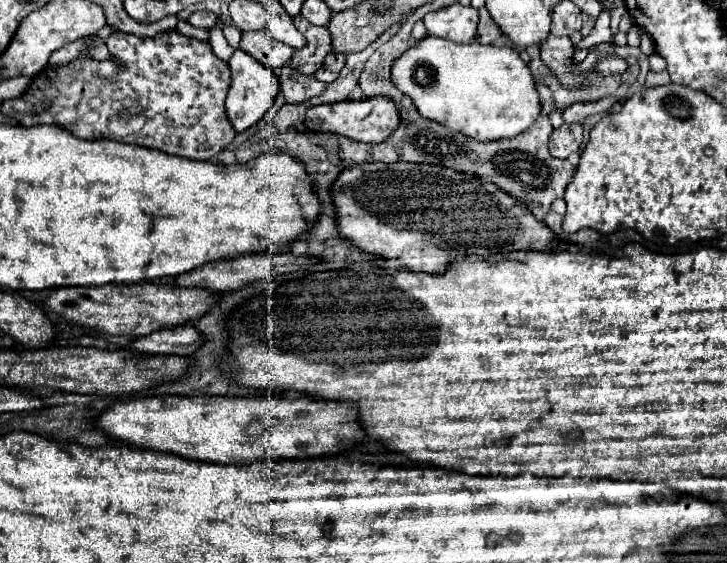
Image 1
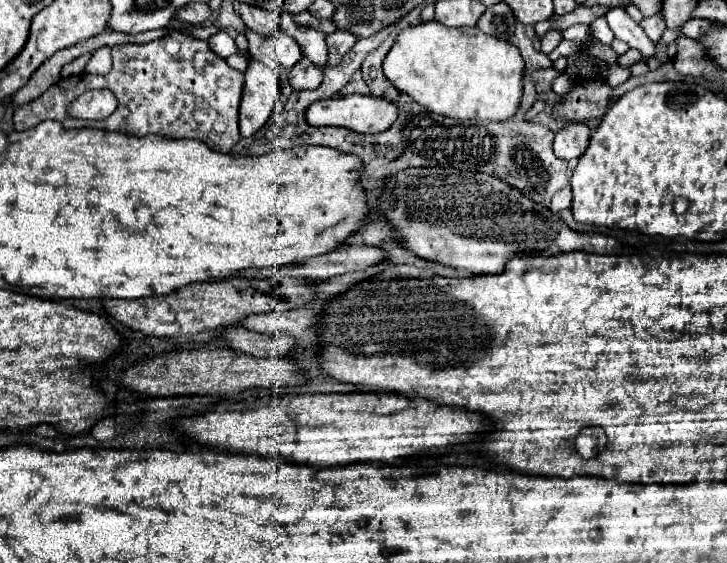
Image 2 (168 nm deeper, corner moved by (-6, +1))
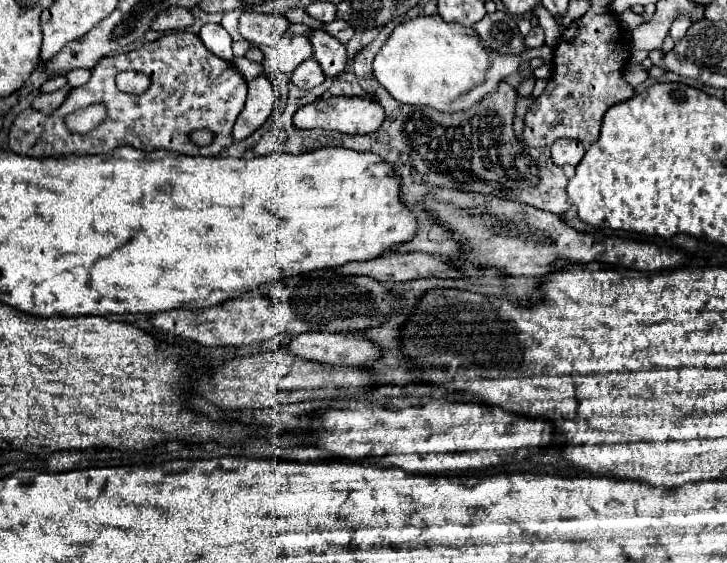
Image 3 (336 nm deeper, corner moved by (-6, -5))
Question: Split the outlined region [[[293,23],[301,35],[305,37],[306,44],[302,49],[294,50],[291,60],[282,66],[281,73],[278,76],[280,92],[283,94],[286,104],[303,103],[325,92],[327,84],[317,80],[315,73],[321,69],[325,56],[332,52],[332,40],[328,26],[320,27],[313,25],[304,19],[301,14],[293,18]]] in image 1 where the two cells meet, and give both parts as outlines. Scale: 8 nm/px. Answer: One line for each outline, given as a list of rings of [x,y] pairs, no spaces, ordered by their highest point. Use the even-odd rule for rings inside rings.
[[[301,14],[293,18],[297,30],[305,37],[306,44],[302,49],[294,50],[287,66],[305,75],[315,76],[321,69],[325,56],[332,52],[332,40],[328,26],[320,27],[309,23]]]
[[[284,65],[279,73],[280,92],[286,104],[303,103],[325,92],[327,84],[315,76],[305,75],[300,71]]]

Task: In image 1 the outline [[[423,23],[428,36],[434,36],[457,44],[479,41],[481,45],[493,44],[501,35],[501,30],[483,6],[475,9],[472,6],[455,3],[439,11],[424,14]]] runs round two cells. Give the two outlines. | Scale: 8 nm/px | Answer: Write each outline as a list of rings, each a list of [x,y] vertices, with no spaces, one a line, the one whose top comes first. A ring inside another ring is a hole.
[[[455,3],[439,11],[424,14],[423,23],[428,36],[434,36],[457,44],[476,40],[479,24],[478,9]]]
[[[483,6],[478,9],[479,24],[476,32],[476,41],[481,42],[481,45],[493,44],[501,35],[501,30],[495,21],[491,18],[489,11]]]

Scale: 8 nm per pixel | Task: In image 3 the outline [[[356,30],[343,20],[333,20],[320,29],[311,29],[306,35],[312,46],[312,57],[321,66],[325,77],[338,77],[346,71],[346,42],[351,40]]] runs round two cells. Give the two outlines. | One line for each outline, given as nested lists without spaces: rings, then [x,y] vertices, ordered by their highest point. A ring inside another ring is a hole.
[[[333,20],[332,22],[328,22],[324,24],[321,28],[325,30],[327,34],[333,36],[333,38],[338,39],[339,42],[346,44],[351,40],[351,37],[355,35],[356,30],[352,30],[351,26],[344,22],[343,20]]]
[[[321,28],[311,29],[306,38],[312,46],[312,57],[321,66],[325,77],[338,77],[346,71],[348,64],[344,43],[339,42]]]

